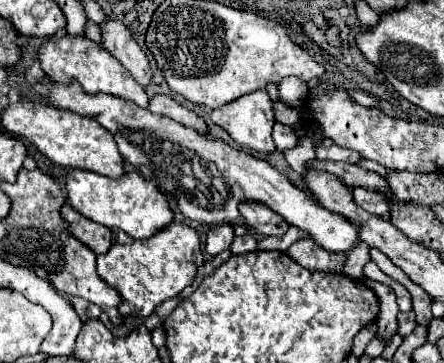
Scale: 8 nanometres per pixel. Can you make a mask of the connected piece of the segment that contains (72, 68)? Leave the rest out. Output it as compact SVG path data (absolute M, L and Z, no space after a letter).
M65 35L65 37L49 39L39 49L39 63L41 63L41 69L45 71L45 75L53 83L69 85L71 81L77 81L83 87L83 91L89 93L89 95L107 93L107 95L113 95L113 97L129 99L143 109L147 109L147 105L149 105L147 93L141 89L141 85L137 85L137 81L133 81L133 77L129 77L129 73L125 73L125 67L113 55L109 55L105 49L95 45L87 37Z

